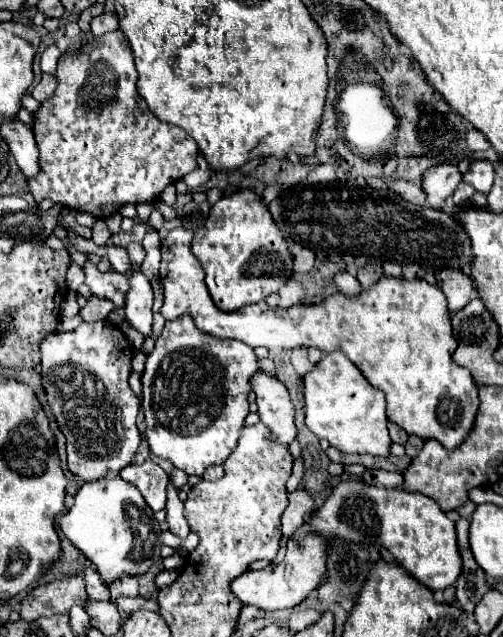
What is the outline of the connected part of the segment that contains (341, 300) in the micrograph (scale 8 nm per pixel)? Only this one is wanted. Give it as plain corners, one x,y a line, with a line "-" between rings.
177,228
169,232
163,240
161,248
161,282
165,288
165,302
161,314
167,320
175,320
181,314
191,314
197,328
201,332
213,334
217,338
235,338
251,348
265,346
265,348
319,348
321,352
329,354
333,350
343,352
361,372
363,376
379,390
385,392
387,398
387,416
391,422
401,426
407,434
419,436
423,440
439,440
445,448
457,448
467,432
473,428
479,398
477,398
477,384
473,382
469,370
455,364
451,354
457,348
457,342
451,334
451,316
447,310
445,294
437,288
437,284
429,284
425,278
393,278
381,276
379,284
373,288
361,290
357,296
345,296
335,292
327,296
319,304
297,304
291,308
271,308
265,302
257,302
253,306
245,306
237,312
221,312
215,308
207,286
205,286
205,272
199,260
191,252
191,238
193,232
185,228

